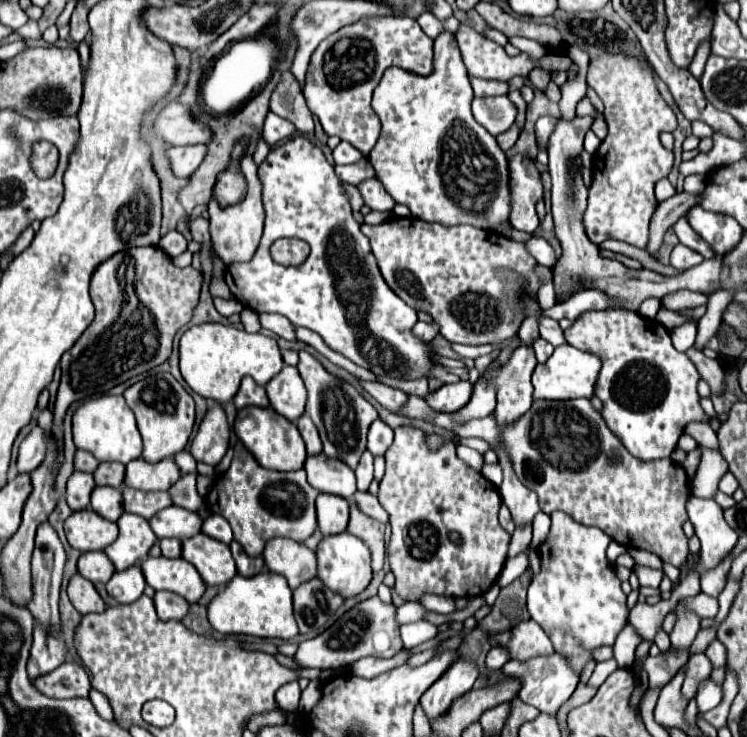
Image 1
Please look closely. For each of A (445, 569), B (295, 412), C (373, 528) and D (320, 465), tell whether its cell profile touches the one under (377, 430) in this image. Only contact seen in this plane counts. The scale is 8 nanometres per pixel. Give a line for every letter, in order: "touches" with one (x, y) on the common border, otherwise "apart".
A: touches (391, 444)
B: apart
C: apart
D: apart

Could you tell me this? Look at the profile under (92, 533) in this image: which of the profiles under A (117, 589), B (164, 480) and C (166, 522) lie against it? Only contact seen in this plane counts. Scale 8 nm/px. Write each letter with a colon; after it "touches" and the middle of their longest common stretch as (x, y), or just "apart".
A: apart
B: apart
C: apart

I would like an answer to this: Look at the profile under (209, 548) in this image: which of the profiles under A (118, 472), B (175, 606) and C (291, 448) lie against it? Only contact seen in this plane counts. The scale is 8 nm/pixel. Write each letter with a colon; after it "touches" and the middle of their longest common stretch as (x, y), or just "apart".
A: apart
B: apart
C: apart

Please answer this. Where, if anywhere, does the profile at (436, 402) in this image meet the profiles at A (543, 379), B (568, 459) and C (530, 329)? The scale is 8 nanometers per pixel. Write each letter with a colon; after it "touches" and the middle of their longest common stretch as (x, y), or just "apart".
A: apart
B: touches (444, 411)
C: apart

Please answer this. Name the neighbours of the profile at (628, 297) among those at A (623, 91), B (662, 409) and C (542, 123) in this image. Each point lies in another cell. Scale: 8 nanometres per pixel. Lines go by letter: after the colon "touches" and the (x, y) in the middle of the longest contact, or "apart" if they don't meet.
A: touches (583, 221)
B: touches (628, 309)
C: touches (550, 133)

